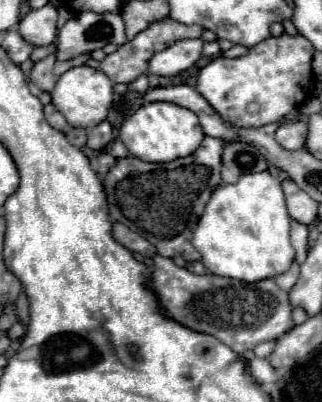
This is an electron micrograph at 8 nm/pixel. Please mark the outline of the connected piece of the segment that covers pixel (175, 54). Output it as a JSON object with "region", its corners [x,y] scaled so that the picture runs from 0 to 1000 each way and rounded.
{"region":[[[568,97],[550,102],[543,112],[519,117],[500,132],[481,132],[475,147],[463,152],[463,182],[481,187],[512,187],[512,192],[543,192],[562,177],[581,177],[612,157],[624,142],[630,102],[624,97]]]}

